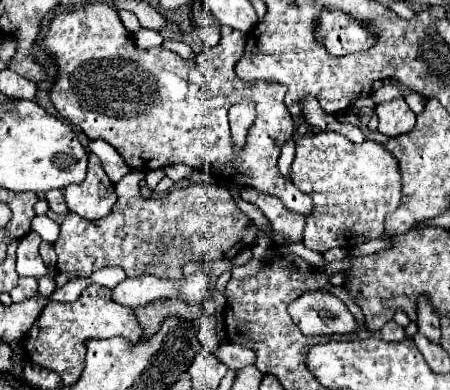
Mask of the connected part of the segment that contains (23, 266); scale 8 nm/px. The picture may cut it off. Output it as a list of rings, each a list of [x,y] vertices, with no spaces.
[[[30,232],[22,238],[20,246],[18,246],[18,264],[16,270],[18,274],[30,274],[32,278],[42,278],[46,274],[50,274],[48,266],[42,262],[40,254],[38,254],[38,246],[40,246],[40,236]]]

